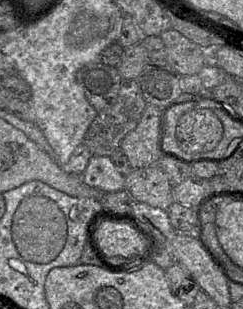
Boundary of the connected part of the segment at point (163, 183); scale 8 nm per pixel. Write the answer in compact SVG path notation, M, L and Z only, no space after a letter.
M155 164L149 167L132 168L124 175L124 189L135 202L167 210L174 202L173 184Z

